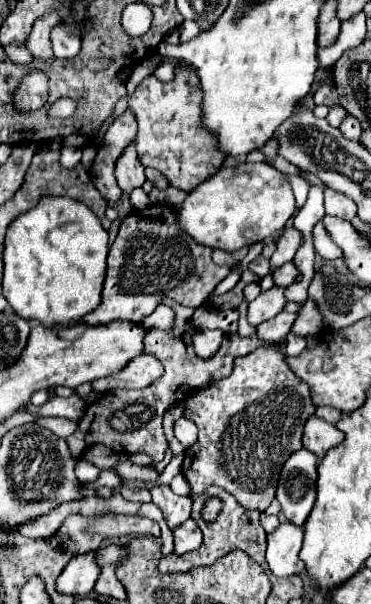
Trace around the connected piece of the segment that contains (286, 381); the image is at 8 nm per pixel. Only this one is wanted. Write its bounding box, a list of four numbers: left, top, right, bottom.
[182,341,316,511]

